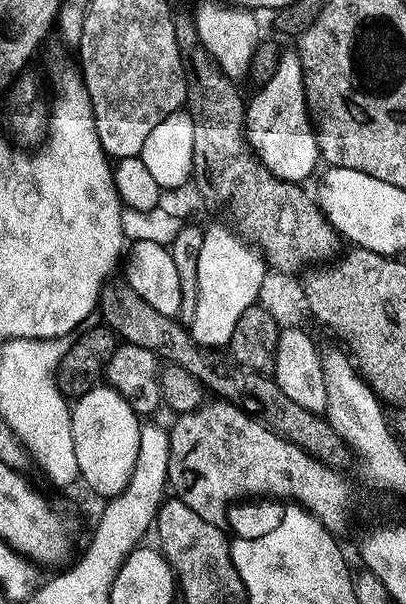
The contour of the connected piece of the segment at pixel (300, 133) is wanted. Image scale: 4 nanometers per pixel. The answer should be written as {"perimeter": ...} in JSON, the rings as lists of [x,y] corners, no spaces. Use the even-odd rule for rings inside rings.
{"perimeter":[[[279,53],[272,80],[254,94],[255,98],[244,110],[244,138],[261,169],[275,174],[282,182],[295,184],[305,183],[305,178],[320,166],[318,135],[312,125],[303,77],[302,62],[297,53]]]}

